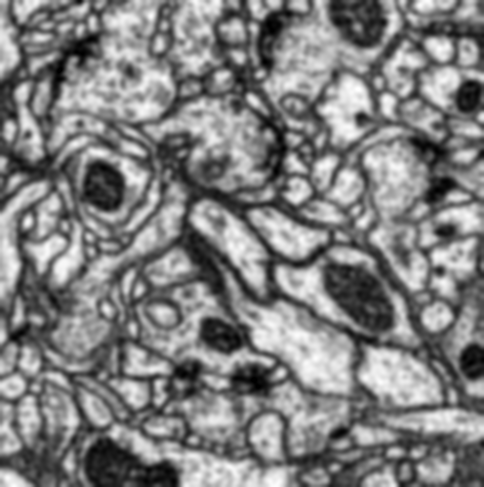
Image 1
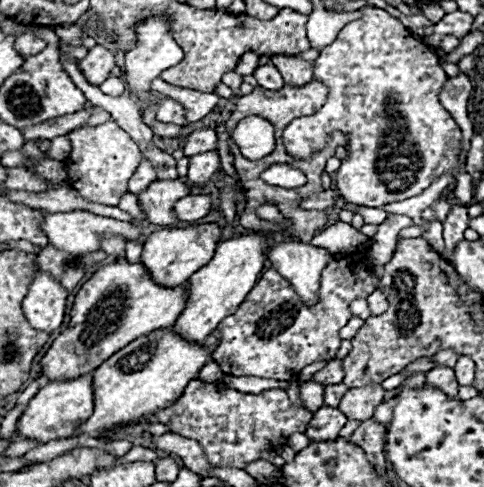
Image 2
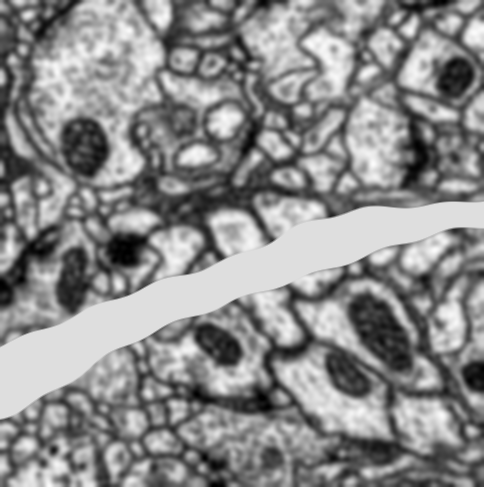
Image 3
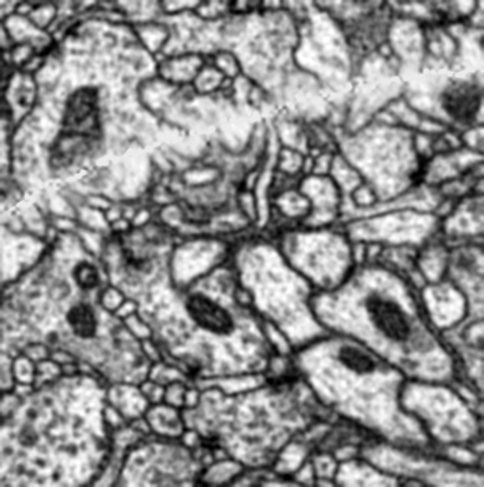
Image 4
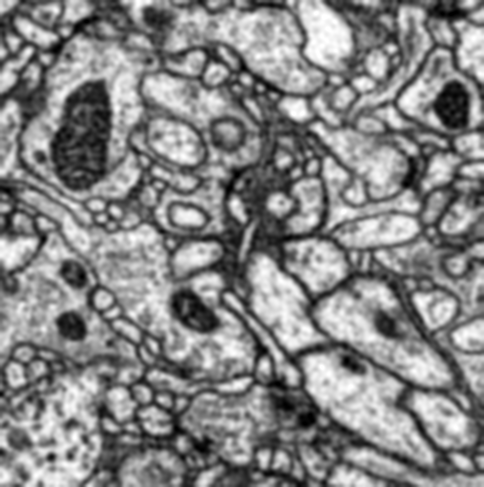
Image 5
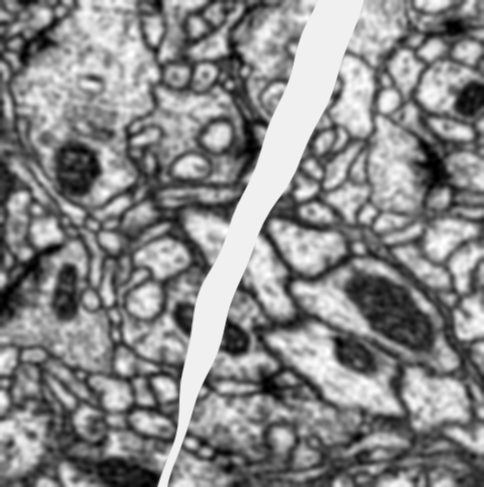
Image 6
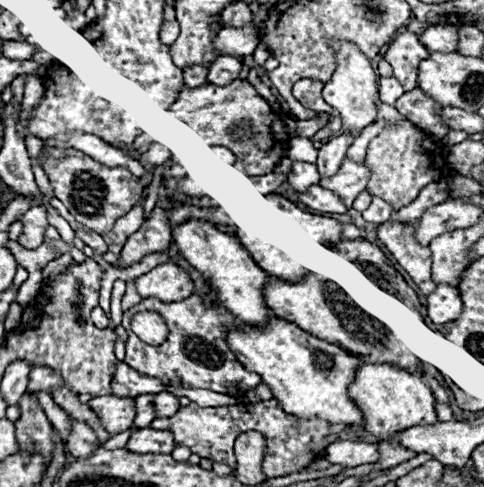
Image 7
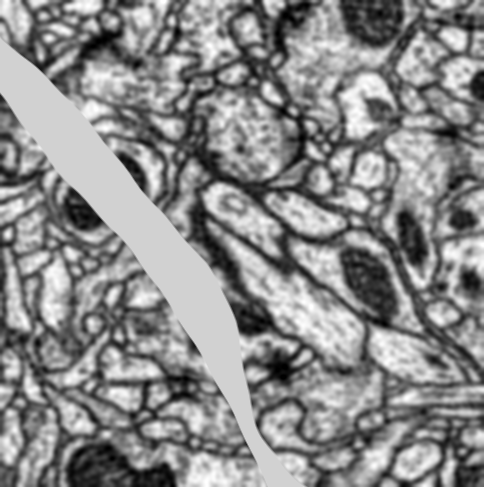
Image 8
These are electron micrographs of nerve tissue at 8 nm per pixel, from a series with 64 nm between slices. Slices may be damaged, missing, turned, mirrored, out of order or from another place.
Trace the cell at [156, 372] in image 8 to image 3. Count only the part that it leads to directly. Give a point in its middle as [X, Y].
[152, 390]

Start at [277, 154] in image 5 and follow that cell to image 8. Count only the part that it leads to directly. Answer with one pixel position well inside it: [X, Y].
[320, 182]

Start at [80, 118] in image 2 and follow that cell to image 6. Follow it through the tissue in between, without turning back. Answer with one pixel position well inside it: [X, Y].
[449, 130]

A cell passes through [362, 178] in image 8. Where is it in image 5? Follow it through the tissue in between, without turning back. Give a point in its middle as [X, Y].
[310, 193]

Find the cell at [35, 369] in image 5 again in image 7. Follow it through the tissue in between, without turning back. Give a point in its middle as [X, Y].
[36, 436]

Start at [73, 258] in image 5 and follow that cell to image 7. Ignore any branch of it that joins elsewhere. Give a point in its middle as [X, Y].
[66, 334]

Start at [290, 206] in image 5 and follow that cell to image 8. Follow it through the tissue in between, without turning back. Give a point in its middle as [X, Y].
[355, 200]

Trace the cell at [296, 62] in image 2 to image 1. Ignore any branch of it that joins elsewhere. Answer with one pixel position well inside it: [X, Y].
[193, 88]

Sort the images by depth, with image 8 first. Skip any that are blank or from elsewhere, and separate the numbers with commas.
8, 1, 7, 6, 3, 2, 4, 5

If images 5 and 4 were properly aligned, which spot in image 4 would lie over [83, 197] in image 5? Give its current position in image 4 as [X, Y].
[89, 191]

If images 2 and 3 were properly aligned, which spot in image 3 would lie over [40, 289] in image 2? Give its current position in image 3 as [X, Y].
[450, 312]

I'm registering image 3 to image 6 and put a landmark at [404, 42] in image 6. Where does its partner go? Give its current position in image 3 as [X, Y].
[387, 18]

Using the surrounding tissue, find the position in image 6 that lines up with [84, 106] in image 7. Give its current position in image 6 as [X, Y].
[71, 86]

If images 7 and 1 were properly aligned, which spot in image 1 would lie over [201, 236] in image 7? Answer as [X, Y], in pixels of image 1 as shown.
[215, 218]

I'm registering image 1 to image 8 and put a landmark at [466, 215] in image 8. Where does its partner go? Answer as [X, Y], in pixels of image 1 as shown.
[451, 226]

